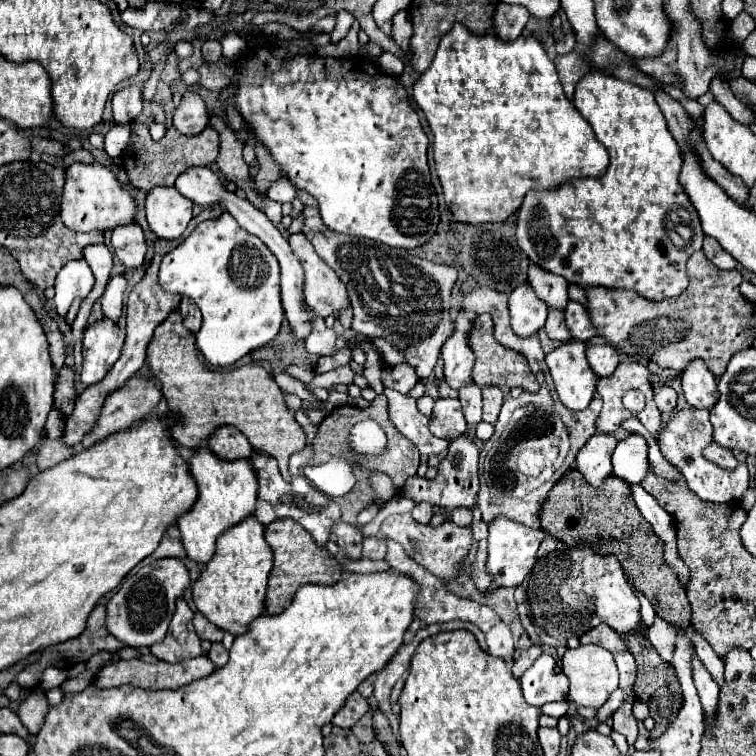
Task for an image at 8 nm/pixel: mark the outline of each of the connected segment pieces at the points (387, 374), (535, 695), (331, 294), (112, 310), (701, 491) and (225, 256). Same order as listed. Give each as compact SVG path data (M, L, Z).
M399 363L395 367L383 369L383 385L399 393L409 393L417 383L417 369L409 363Z
M541 655L519 681L525 701L535 707L549 701L561 701L568 696L569 681L549 655Z
M303 233L289 235L289 245L305 271L303 295L307 305L319 317L339 315L339 309L349 305L349 297L337 273L315 253L313 245Z
M123 275L111 277L105 293L103 293L103 315L117 323L123 307L123 291L127 287L127 279Z
M685 407L685 409L675 411L673 417L669 419L669 423L659 431L657 443L659 443L665 459L683 473L689 489L705 501L731 503L731 501L741 499L743 491L749 487L750 475L746 463L738 464L734 470L727 470L713 465L711 461L707 461L703 457L703 449L709 443L713 443L713 427L711 427L707 409Z
M223 211L215 221L203 221L195 231L173 251L161 259L159 285L163 291L189 297L203 313L203 325L195 335L195 345L203 357L215 367L227 367L239 361L253 349L267 345L281 327L283 307L279 295L279 265L273 253L253 235L239 227L239 223Z

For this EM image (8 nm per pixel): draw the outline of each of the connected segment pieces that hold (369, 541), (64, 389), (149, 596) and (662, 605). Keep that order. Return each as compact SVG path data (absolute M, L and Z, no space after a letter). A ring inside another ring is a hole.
M363 537L363 559L381 561L385 559L385 539L383 537Z
M63 367L57 375L57 381L55 381L55 397L53 397L53 405L55 409L59 409L65 417L71 415L73 411L73 405L75 405L75 389L73 389L73 369L71 367Z
M157 559L149 565L141 567L133 575L129 575L119 591L107 603L107 631L119 639L121 643L135 647L135 649L149 649L155 643L165 639L169 621L175 613L175 603L185 595L189 589L191 579L187 567L179 559Z
M569 471L549 491L549 499L545 499L545 507L541 509L541 527L571 547L589 543L597 553L601 551L603 555L619 557L625 575L629 575L635 587L647 595L661 619L679 629L691 625L691 607L685 589L681 587L677 573L665 563L665 547L661 539L653 535L649 523L645 523L623 479L611 475L605 479L601 491L597 491L585 483L579 471Z

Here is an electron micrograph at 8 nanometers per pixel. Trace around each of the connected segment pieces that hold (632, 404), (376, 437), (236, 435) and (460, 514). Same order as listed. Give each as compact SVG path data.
M629 391L625 397L623 397L623 403L625 407L633 413L633 415L639 415L645 407L645 397L639 393L639 391Z
M368 419L357 423L351 429L349 442L350 446L353 447L353 453L377 455L385 449L387 437L377 422Z
M233 425L219 427L207 441L209 449L221 459L247 459L253 453L247 437Z
M459 507L457 511L451 513L453 523L461 525L461 527L471 527L471 511L465 511L465 507Z

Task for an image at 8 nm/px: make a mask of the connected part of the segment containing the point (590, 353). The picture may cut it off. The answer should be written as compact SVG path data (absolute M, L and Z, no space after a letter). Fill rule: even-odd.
M595 341L587 347L587 361L599 377L609 377L619 365L619 353L615 347L603 341Z

